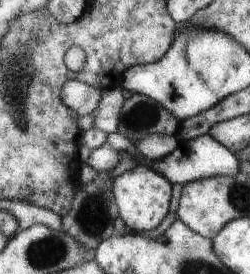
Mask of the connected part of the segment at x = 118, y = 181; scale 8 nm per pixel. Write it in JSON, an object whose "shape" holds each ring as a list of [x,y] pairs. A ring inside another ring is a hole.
{"shape":[[[139,160],[133,170],[117,176],[114,179],[113,191],[119,217],[123,219],[126,228],[139,234],[157,229],[169,213],[172,188],[172,183],[165,175],[150,168],[143,160]]]}

